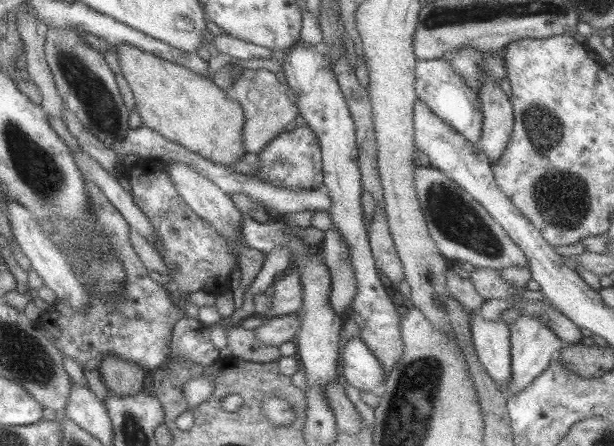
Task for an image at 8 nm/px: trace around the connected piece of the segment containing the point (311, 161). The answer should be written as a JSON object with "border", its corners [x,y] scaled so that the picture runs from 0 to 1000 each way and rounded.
{"border":[[[498,278],[482,285],[474,294],[461,291],[451,307],[441,314],[430,336],[422,339],[422,383],[412,399],[433,408],[451,422],[466,422],[474,426],[507,426],[528,417],[528,386],[524,365],[523,332],[513,303],[513,296]]]}

